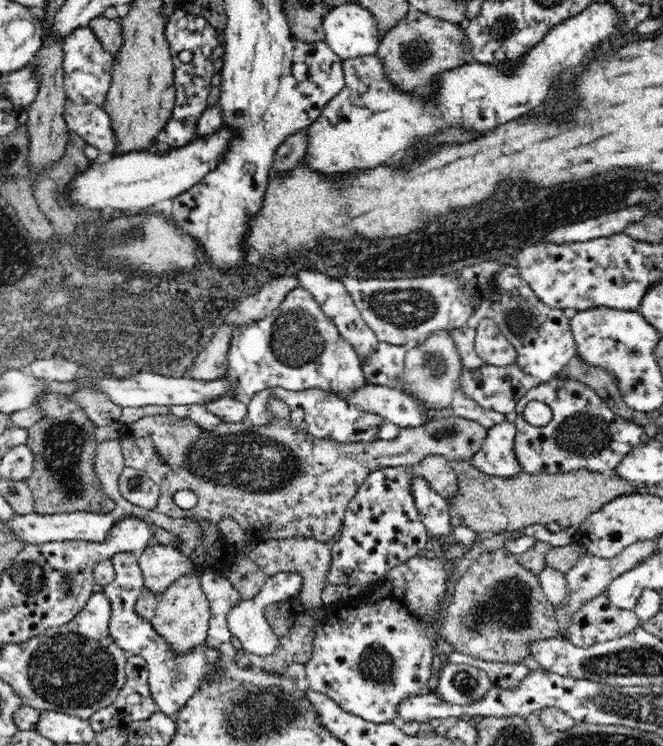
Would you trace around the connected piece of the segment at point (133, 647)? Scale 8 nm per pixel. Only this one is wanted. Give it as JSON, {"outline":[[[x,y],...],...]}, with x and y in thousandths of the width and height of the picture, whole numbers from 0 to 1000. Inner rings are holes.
{"outline":[[[179,740],[166,749],[175,767],[175,775],[158,788],[151,788],[161,804],[166,806],[167,824],[163,842],[166,853],[184,871],[195,878],[219,882],[225,898],[223,917],[232,941],[250,960],[265,964],[276,942],[287,933],[293,933],[293,928],[302,922],[305,909],[320,909],[320,903],[326,901],[323,893],[332,885],[329,881],[332,873],[303,863],[281,879],[261,879],[255,874],[252,863],[240,855],[238,849],[232,847],[226,832],[205,822],[205,806],[219,787],[216,767],[210,760],[207,747],[205,741]]]}

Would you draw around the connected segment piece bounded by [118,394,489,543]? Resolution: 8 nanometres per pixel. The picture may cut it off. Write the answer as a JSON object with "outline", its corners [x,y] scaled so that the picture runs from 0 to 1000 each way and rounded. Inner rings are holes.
{"outline":[[[407,528],[401,548],[410,563],[394,572],[333,564],[323,574],[308,575],[284,560],[268,560],[259,554],[220,556],[208,562],[208,566],[184,567],[178,590],[184,598],[189,625],[216,630],[238,650],[240,670],[235,682],[255,693],[284,696],[293,692],[324,701],[335,694],[351,694],[380,725],[459,718],[492,728],[513,714],[522,678],[560,631],[588,625],[629,626],[647,610],[670,610],[682,621],[709,618],[738,584],[738,574],[718,562],[682,558],[646,563],[638,571],[626,574],[603,572],[603,579],[594,588],[511,597],[510,592],[469,586],[448,574],[439,566],[434,542],[424,534]],[[268,657],[290,657],[297,665],[296,677],[284,684],[268,680],[262,674],[262,662]]]}

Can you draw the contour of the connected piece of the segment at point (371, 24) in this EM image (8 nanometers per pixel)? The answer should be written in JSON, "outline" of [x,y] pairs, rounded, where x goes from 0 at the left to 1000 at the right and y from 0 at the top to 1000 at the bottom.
{"outline":[[[537,1],[496,12],[487,42],[489,56],[514,79],[567,74],[575,55],[564,20]]]}

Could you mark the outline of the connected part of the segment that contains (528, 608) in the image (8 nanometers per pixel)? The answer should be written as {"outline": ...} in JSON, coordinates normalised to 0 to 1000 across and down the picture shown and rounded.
{"outline":[[[750,737],[725,743],[689,780],[664,849],[686,873],[733,887],[772,890],[799,879],[795,866],[802,859],[842,857],[839,845],[831,810],[810,769],[784,756],[783,744]]]}

